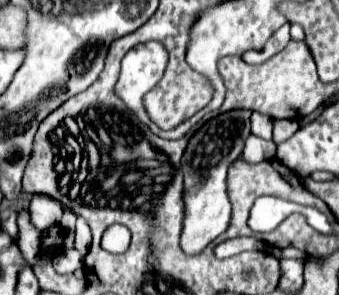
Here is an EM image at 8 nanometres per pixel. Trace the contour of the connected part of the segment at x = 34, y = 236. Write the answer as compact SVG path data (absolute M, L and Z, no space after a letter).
M22 210L17 214L18 248L22 256L32 264L36 258L40 258L40 236L42 232L38 228L30 226L30 214Z

